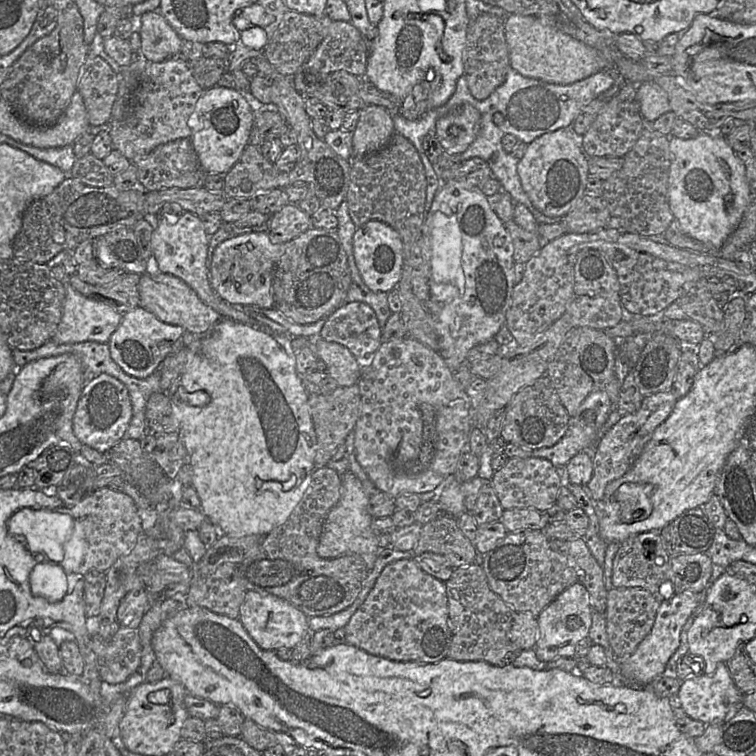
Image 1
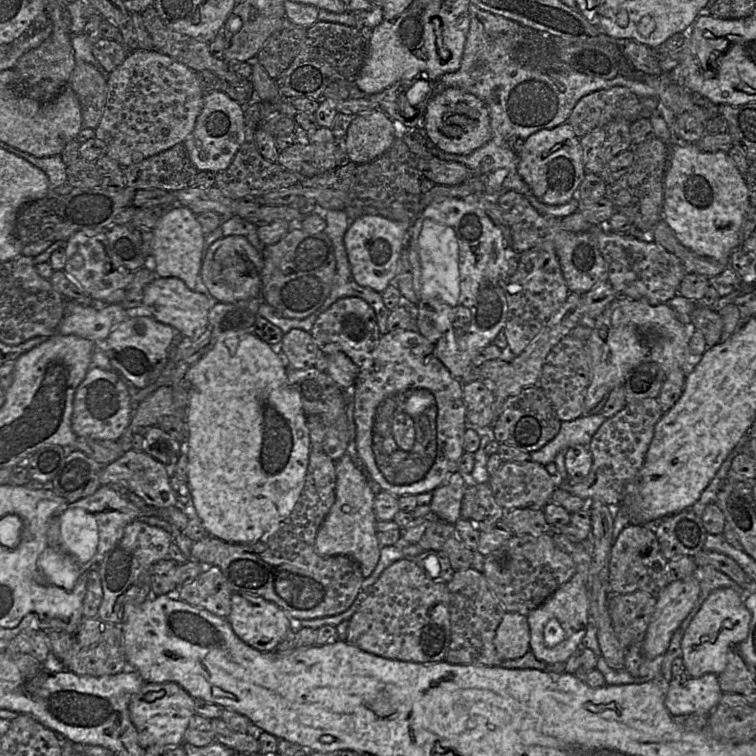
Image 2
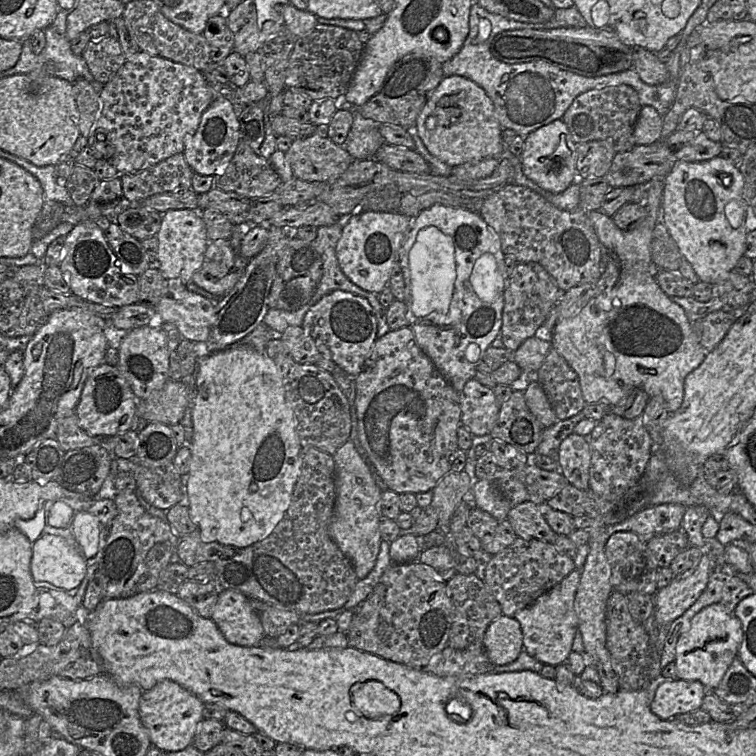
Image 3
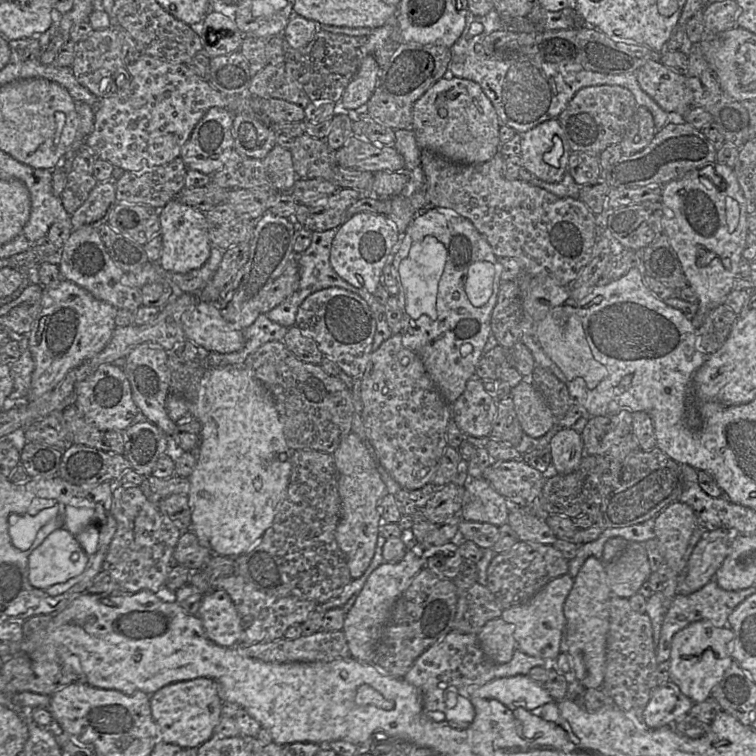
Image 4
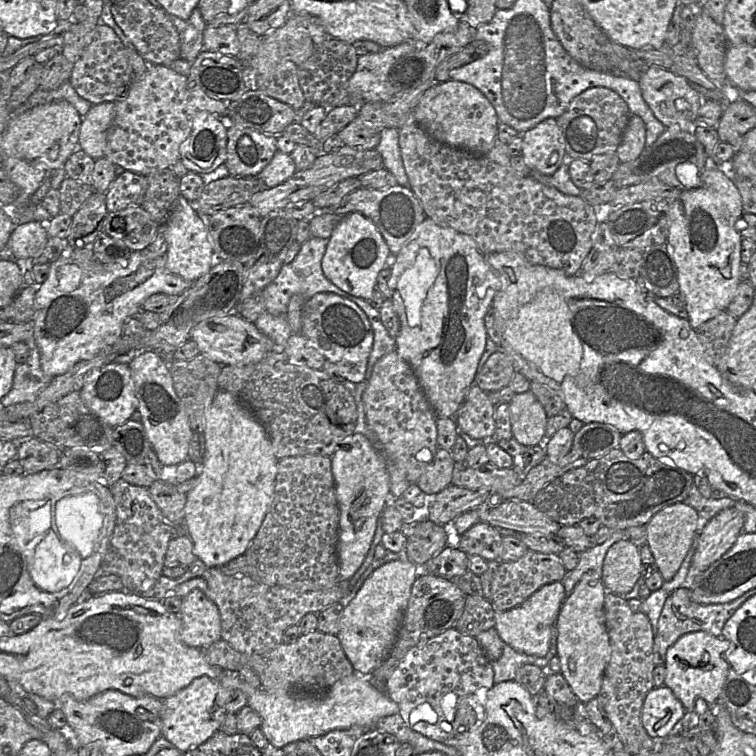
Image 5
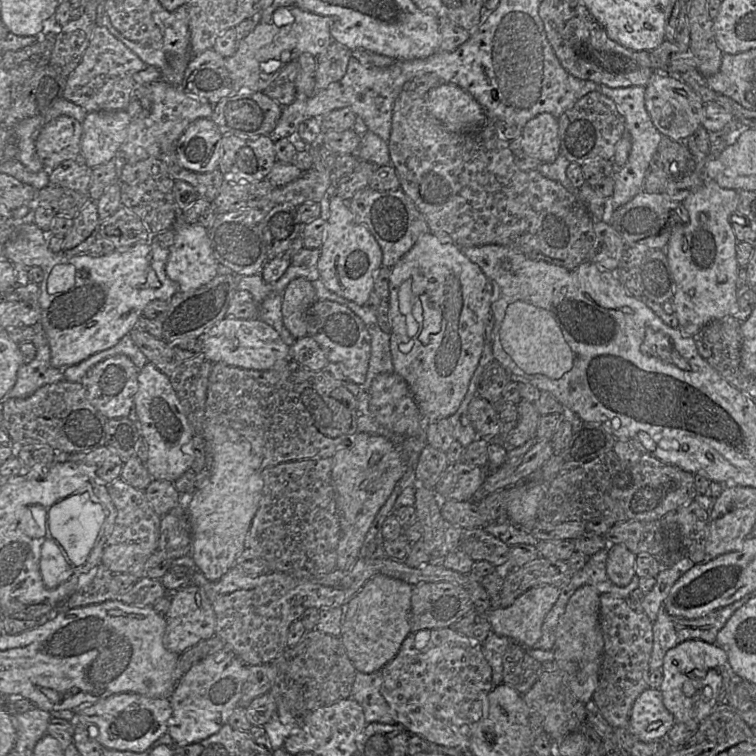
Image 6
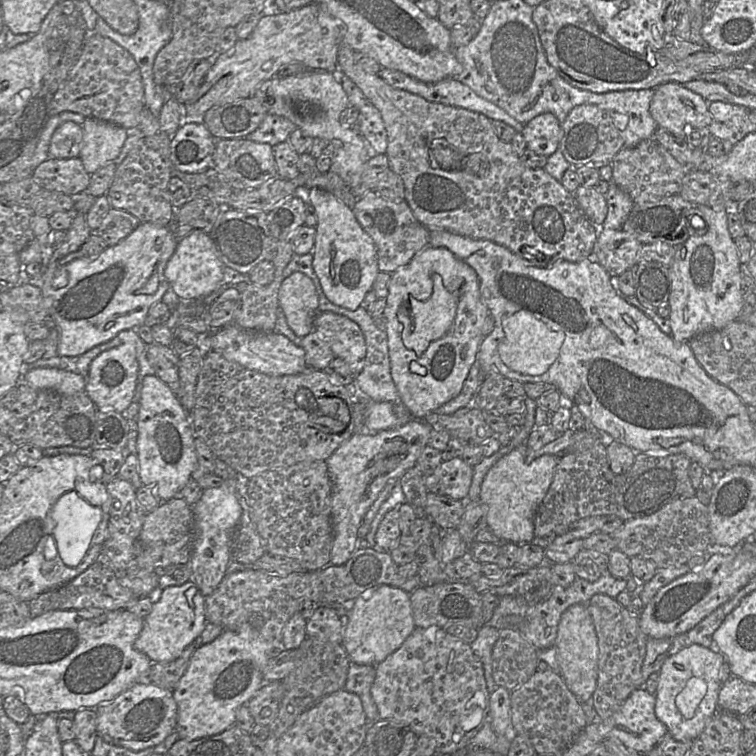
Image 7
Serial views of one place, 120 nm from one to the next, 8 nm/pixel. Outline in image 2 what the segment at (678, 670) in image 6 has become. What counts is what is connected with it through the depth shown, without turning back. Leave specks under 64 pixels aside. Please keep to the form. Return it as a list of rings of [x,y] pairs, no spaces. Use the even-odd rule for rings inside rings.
[[[718,588],[712,591],[691,620],[681,641],[681,658],[689,676],[721,674],[729,661],[729,651],[747,638],[751,618],[751,612],[735,590]]]

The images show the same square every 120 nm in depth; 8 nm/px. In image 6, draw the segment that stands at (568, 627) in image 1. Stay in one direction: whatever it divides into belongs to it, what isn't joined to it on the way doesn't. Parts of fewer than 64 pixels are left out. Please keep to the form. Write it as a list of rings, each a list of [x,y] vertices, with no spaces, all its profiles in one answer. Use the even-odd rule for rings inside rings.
[[[553,585],[532,587],[506,608],[491,609],[492,631],[510,638],[524,648],[535,648],[542,635],[542,624],[556,603],[560,589]]]

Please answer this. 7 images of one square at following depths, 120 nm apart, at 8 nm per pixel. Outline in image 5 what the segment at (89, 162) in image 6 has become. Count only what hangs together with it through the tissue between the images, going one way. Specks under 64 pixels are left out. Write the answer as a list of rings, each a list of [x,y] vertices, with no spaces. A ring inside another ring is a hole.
[[[116,103],[94,104],[82,118],[79,132],[79,149],[92,159],[104,157],[108,132],[116,114]]]

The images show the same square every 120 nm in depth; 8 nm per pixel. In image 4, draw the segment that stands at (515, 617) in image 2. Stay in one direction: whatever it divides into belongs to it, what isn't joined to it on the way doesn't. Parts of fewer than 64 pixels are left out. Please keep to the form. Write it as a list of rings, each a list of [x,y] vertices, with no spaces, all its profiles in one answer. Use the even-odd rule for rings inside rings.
[[[501,617],[488,621],[477,637],[487,658],[495,665],[508,663],[517,649],[515,625]]]

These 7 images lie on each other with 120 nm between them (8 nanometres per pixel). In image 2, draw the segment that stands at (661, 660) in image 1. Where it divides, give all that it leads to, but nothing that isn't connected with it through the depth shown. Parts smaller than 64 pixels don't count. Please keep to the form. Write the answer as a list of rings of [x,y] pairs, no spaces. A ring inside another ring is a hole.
[[[695,576],[668,583],[661,590],[642,644],[647,659],[653,660],[667,652],[674,632],[693,609],[700,591]]]

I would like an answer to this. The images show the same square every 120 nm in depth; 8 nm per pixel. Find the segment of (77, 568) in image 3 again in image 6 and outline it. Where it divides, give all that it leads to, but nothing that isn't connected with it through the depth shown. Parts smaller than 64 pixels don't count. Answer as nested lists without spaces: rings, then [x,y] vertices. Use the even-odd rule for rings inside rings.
[[[45,539],[41,546],[39,563],[43,584],[49,589],[56,588],[66,581],[75,568],[68,560],[65,551],[54,539]]]

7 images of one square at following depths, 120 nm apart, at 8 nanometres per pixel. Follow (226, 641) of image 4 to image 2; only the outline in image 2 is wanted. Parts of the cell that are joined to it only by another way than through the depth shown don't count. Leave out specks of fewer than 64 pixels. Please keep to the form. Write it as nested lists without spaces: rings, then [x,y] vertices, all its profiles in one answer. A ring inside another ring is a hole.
[[[233,592],[231,612],[226,619],[239,639],[262,652],[274,651],[295,625],[287,613],[273,602],[245,592]]]

